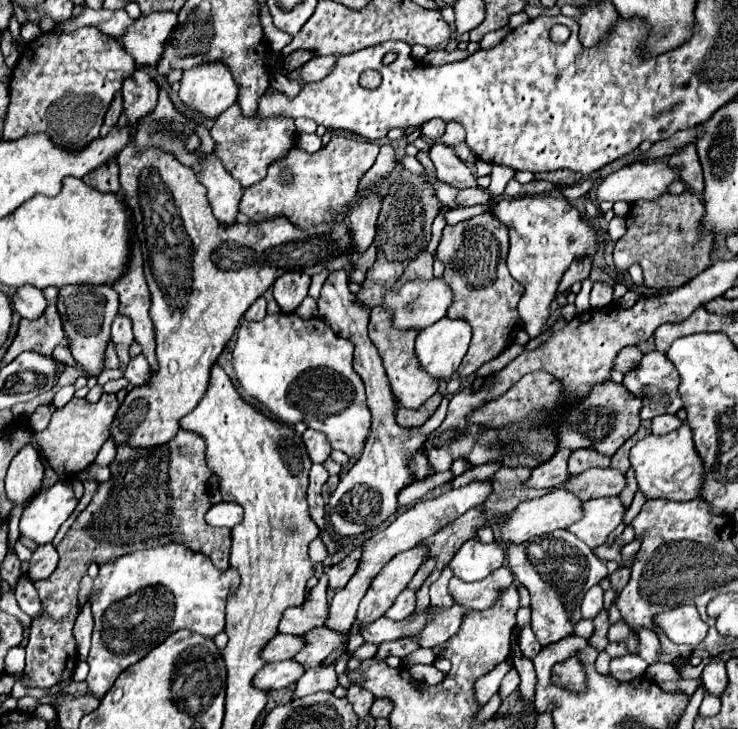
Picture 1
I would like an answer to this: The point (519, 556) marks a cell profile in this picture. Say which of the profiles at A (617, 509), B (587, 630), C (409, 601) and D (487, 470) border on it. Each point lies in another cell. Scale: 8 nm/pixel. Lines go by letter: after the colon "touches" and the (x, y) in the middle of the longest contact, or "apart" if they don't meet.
A: touches (578, 538)
B: touches (575, 624)
C: apart
D: apart

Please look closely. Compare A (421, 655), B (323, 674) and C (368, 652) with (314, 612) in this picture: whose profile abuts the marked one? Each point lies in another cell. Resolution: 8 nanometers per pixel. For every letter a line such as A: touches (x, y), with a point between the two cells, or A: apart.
A: apart
B: apart
C: apart

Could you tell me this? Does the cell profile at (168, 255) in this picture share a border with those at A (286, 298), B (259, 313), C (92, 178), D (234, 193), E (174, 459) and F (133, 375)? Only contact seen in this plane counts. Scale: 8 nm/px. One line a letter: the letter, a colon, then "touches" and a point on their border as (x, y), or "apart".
A: touches (293, 271)
B: touches (250, 305)
C: touches (119, 175)
D: touches (210, 204)
E: touches (149, 447)
F: touches (146, 380)

